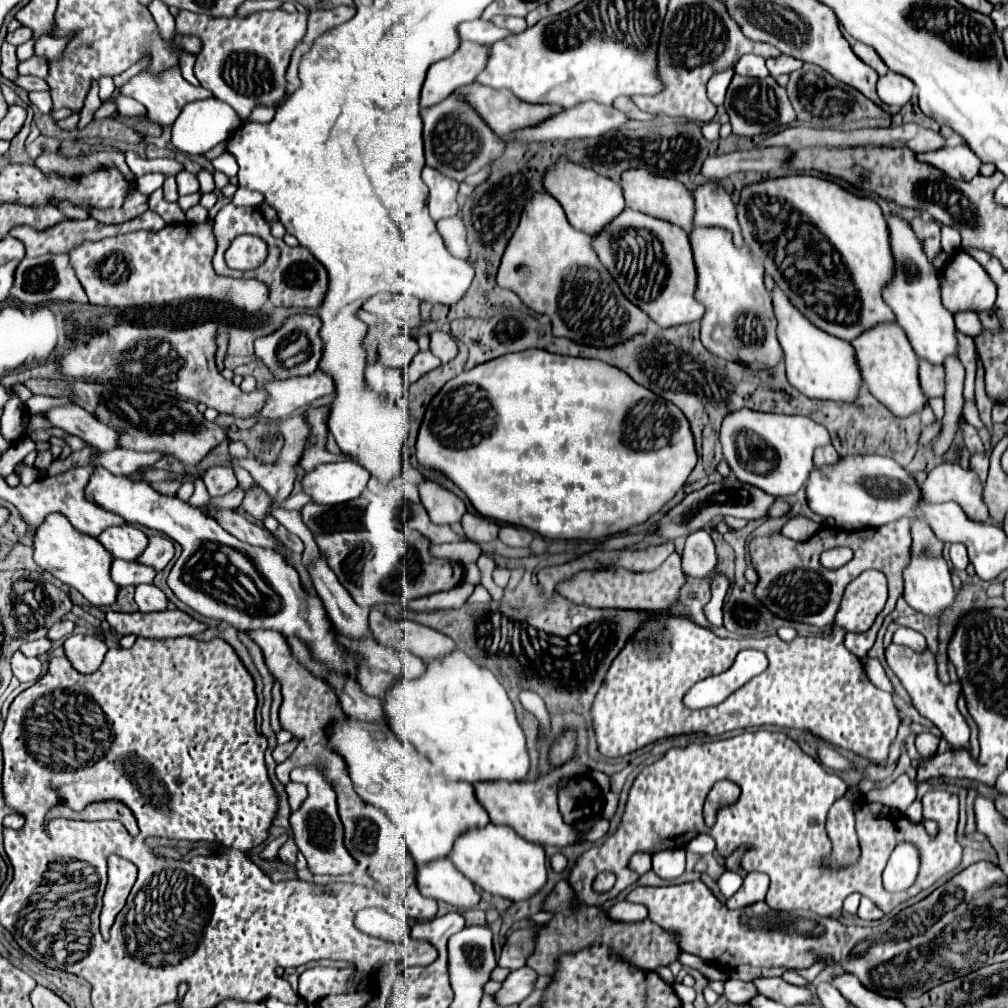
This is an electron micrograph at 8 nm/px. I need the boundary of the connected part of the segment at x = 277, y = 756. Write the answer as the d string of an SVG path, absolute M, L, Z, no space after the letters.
M290 740L288 744L282 744L282 746L276 746L274 748L274 752L272 752L272 756L274 756L274 760L276 760L276 764L280 764L280 762L284 762L292 752L294 752L294 748L296 748L296 742L294 740Z

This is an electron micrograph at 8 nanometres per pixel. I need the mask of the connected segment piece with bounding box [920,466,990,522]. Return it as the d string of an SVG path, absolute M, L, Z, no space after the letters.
M934 468L932 474L920 484L922 502L948 502L954 500L962 506L972 520L988 522L988 508L982 502L982 482L972 470L964 468Z

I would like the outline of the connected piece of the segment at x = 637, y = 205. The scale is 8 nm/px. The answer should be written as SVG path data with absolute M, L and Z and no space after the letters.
M638 168L638 170L628 170L628 172L624 172L624 176L620 178L620 186L622 186L624 200L626 200L626 206L628 206L628 208L640 210L640 212L644 212L644 214L656 216L656 218L666 220L666 222L672 222L672 224L684 228L686 232L692 230L694 200L692 200L690 190L688 190L682 182L672 180L672 178L654 176L654 174L650 174L650 172L644 172L642 168Z

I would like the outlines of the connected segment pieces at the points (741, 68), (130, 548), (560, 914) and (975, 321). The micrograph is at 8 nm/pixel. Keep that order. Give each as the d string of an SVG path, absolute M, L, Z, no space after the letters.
M746 54L734 66L734 74L738 74L738 76L752 76L752 78L766 78L768 76L766 60L760 58L760 56L754 56L754 54Z
M132 524L108 528L98 536L98 540L112 554L112 558L122 560L136 560L148 546L146 534Z
M560 880L554 890L546 896L542 902L542 910L552 914L552 920L546 922L538 934L532 956L526 960L526 966L532 968L538 976L550 976L556 966L556 956L566 952L578 952L582 948L592 946L594 942L606 944L608 948L616 950L624 960L646 968L656 970L658 966L670 966L678 960L678 954L682 952L676 944L676 936L668 936L668 932L660 930L658 924L652 924L650 918L644 918L642 922L616 922L610 920L608 912L604 908L572 908L572 890L568 888L566 880Z
M960 312L954 316L956 318L956 328L968 336L978 336L982 332L982 324L978 314L974 312Z

